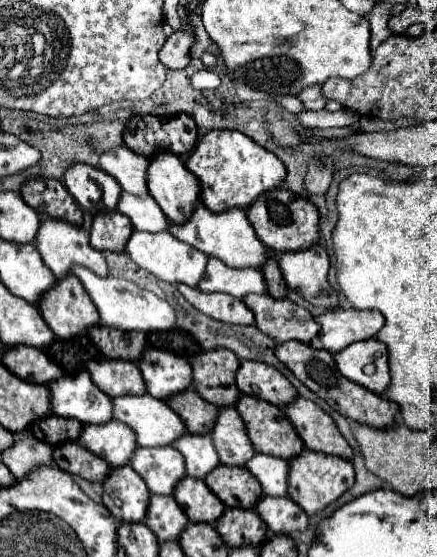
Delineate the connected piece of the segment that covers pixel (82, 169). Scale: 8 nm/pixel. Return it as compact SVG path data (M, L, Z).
M88 164L70 166L64 172L64 184L76 202L92 214L116 210L122 192L120 184L112 180L110 174L104 174L104 170Z

